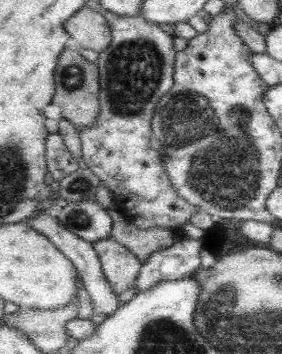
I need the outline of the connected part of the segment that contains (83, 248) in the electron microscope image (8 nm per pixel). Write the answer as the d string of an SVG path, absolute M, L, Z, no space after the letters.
M56 211L39 212L38 214L34 214L34 216L28 217L25 222L31 225L31 227L36 228L43 235L47 235L69 259L72 259L79 276L82 278L83 287L91 297L94 313L108 315L107 317L109 317L111 313L114 314L118 310L119 293L115 293L114 287L109 283L102 269L102 261L98 256L97 250L94 248L94 244L81 239L81 237L75 235L72 231L69 231L57 219Z

